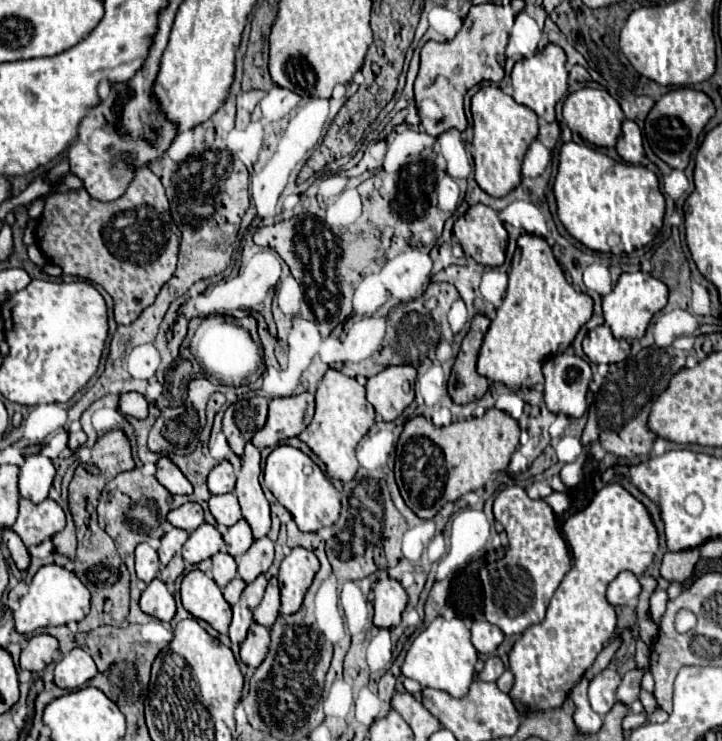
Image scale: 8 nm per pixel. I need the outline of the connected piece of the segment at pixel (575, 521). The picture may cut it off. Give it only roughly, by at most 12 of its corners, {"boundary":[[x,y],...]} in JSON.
{"boundary":[[615,482],[563,532],[573,566],[509,652],[525,716],[563,706],[615,634],[605,596],[653,562]]}

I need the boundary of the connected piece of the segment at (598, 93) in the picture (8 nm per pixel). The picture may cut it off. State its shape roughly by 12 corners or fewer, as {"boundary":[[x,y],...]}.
{"boundary":[[581,88],[563,118],[585,142],[615,146],[625,120],[607,90]]}

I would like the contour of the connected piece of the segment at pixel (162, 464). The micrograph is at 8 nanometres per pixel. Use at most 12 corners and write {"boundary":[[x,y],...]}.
{"boundary":[[161,454],[157,480],[171,494],[191,494],[185,474]]}

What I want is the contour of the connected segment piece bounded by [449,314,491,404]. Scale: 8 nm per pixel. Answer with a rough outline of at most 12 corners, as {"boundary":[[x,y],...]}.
{"boundary":[[475,314],[449,376],[457,404],[479,400],[489,380],[477,356],[491,320]]}

